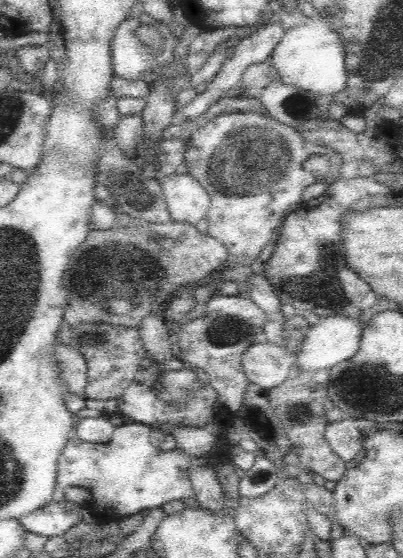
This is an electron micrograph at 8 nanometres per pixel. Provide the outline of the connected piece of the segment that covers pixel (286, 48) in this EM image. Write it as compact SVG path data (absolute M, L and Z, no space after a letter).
M328 16L306 18L306 24L286 30L284 38L278 42L272 52L272 68L278 78L286 84L298 86L302 90L310 90L318 96L336 96L348 86L348 68L346 68L346 46L342 36L332 28Z

